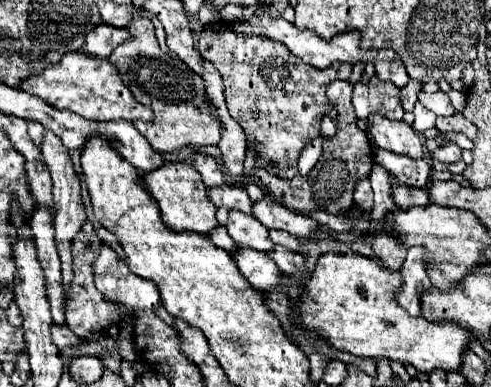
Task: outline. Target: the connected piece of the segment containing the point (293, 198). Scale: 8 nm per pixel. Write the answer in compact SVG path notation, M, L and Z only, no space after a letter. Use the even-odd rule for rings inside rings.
M331 81L327 85L327 97L337 109L339 127L331 139L323 139L323 155L321 161L311 169L309 175L297 175L295 179L279 179L273 173L257 171L263 187L273 195L275 201L289 207L295 213L311 213L311 211L325 211L331 215L339 215L339 211L347 211L353 203L353 189L359 179L371 175L373 169L373 149L369 145L365 133L365 153L363 153L363 131L357 127L355 111L351 107L351 81Z

